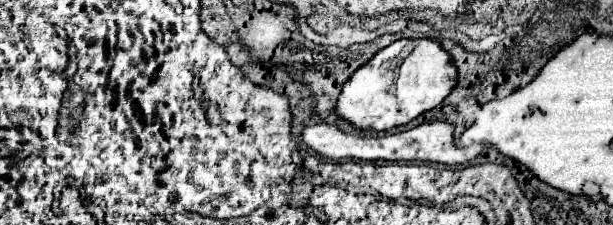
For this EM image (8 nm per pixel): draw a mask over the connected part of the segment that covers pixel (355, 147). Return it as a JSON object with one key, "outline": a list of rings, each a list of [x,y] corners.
{"outline":[[[424,122],[412,130],[398,132],[398,134],[382,134],[382,136],[354,136],[348,132],[342,132],[338,126],[332,124],[314,124],[304,128],[304,142],[316,150],[318,154],[330,158],[330,160],[340,160],[340,158],[356,158],[356,160],[388,160],[388,162],[398,162],[398,160],[426,160],[426,162],[440,162],[446,166],[456,166],[456,164],[466,164],[472,158],[480,156],[484,146],[482,144],[472,144],[472,146],[456,146],[454,144],[454,128],[448,122]]]}

